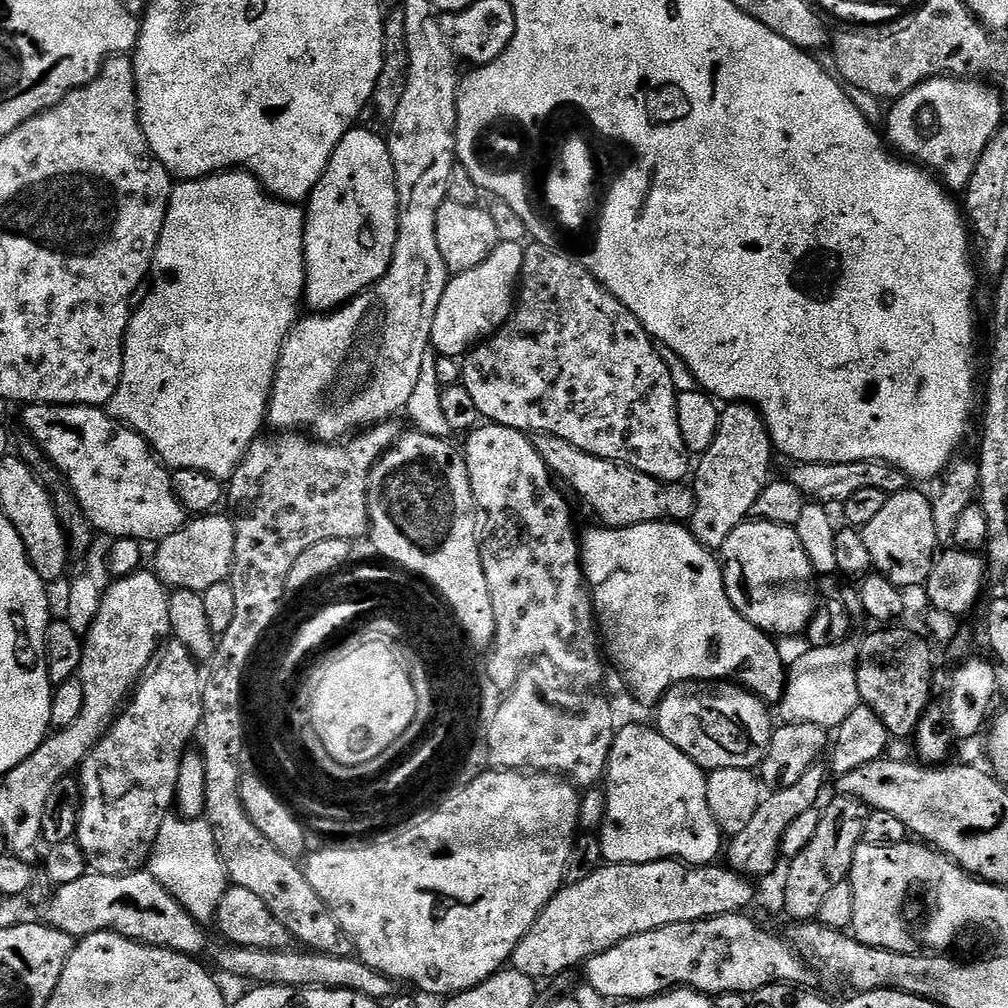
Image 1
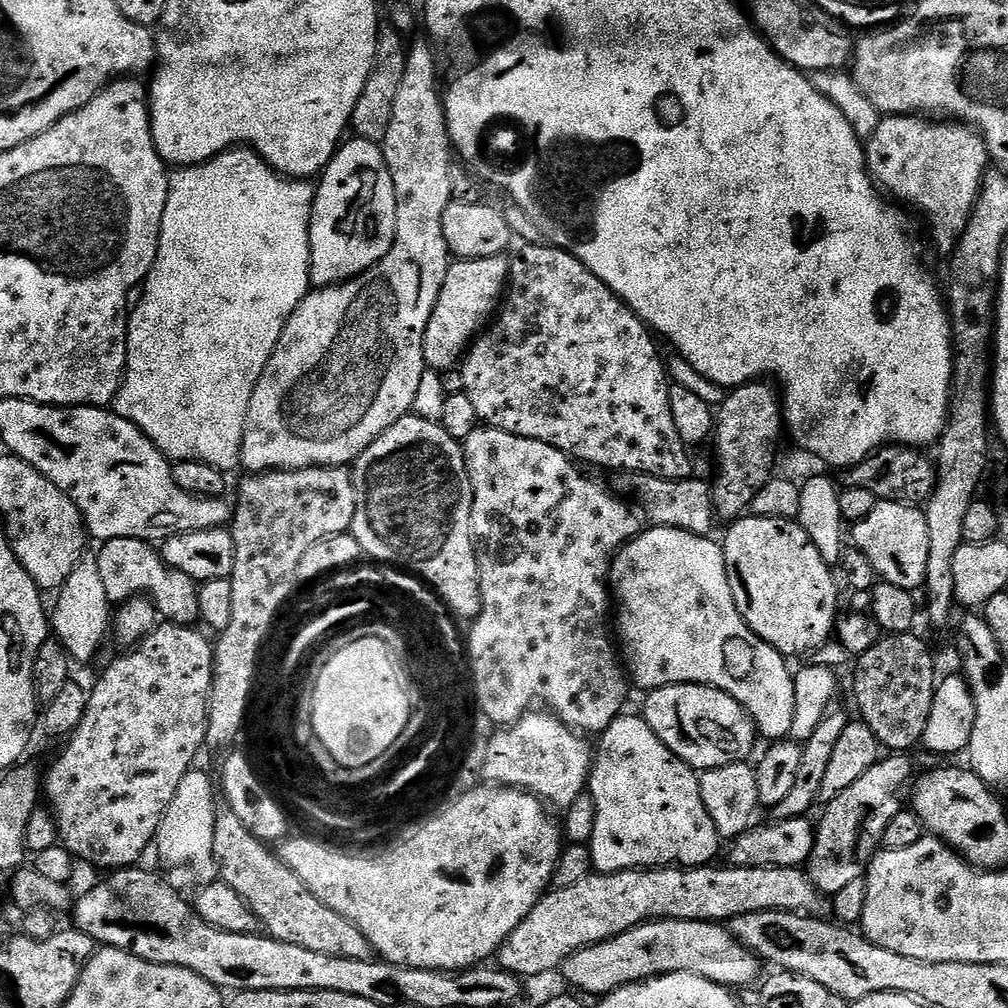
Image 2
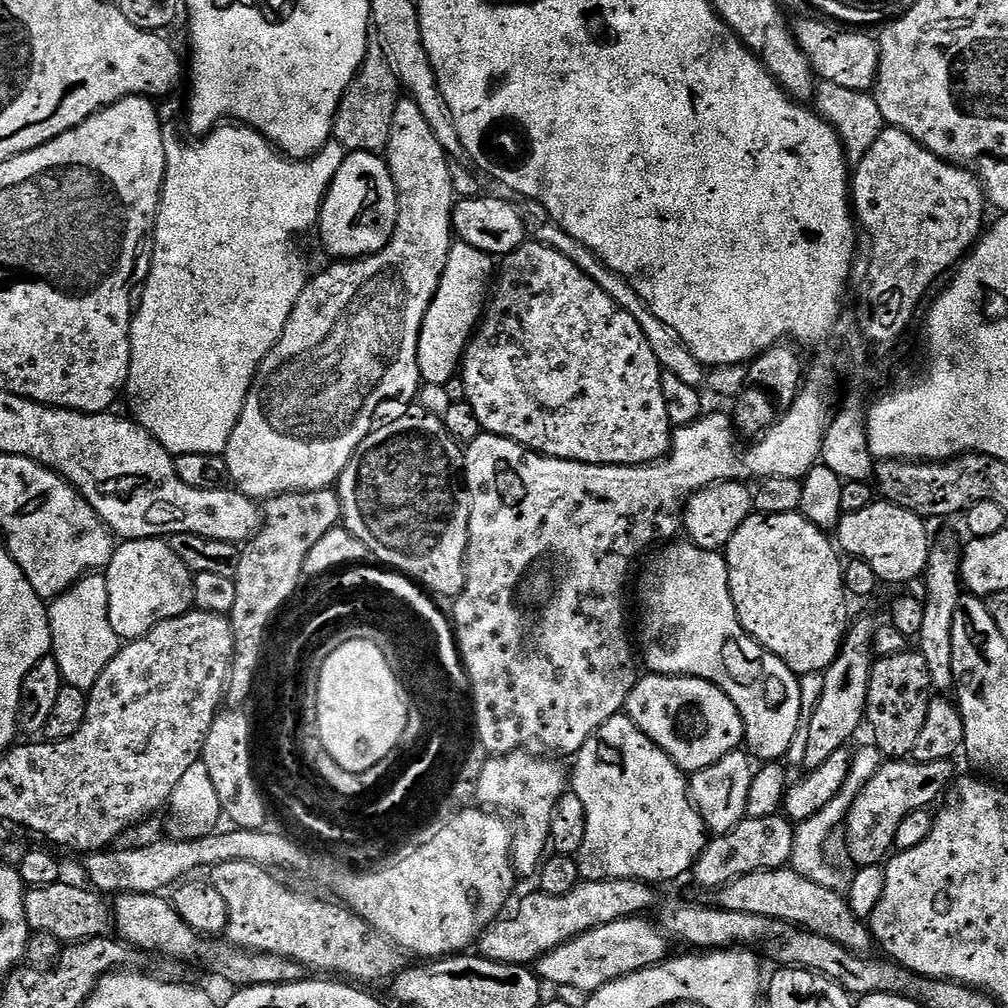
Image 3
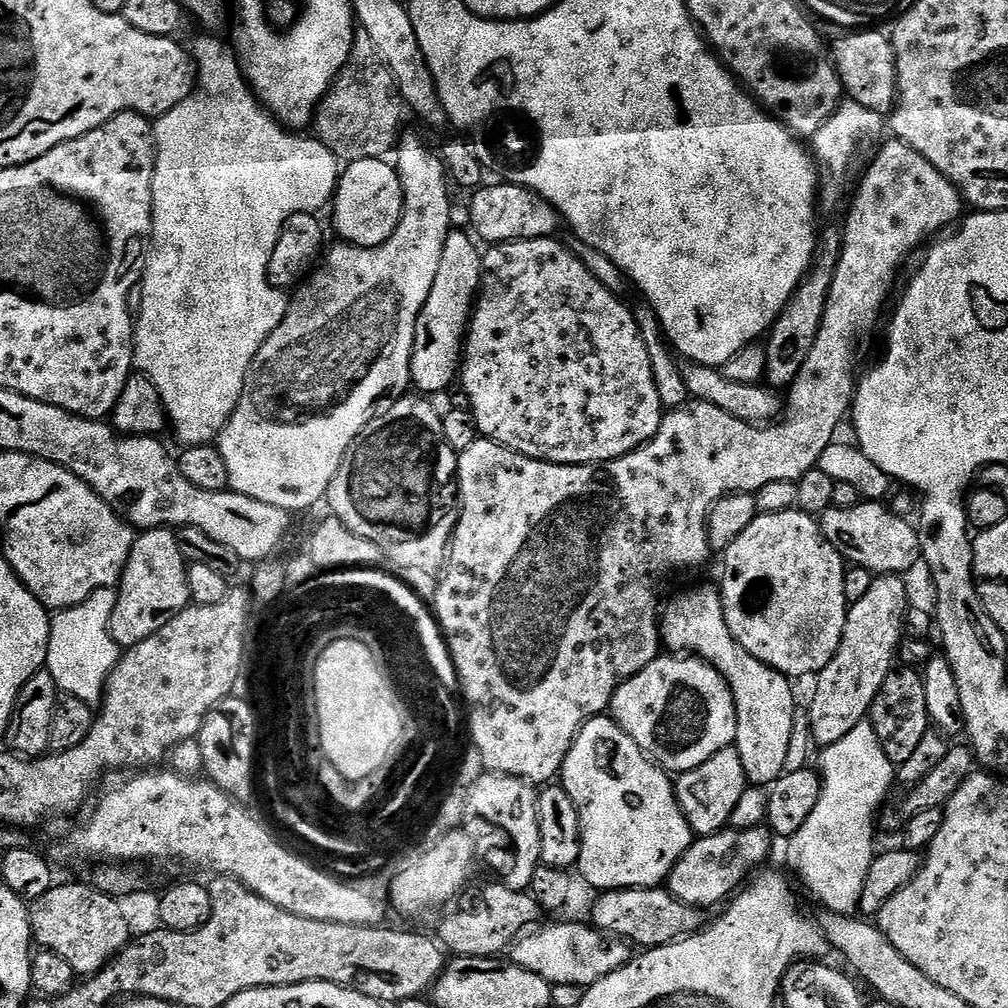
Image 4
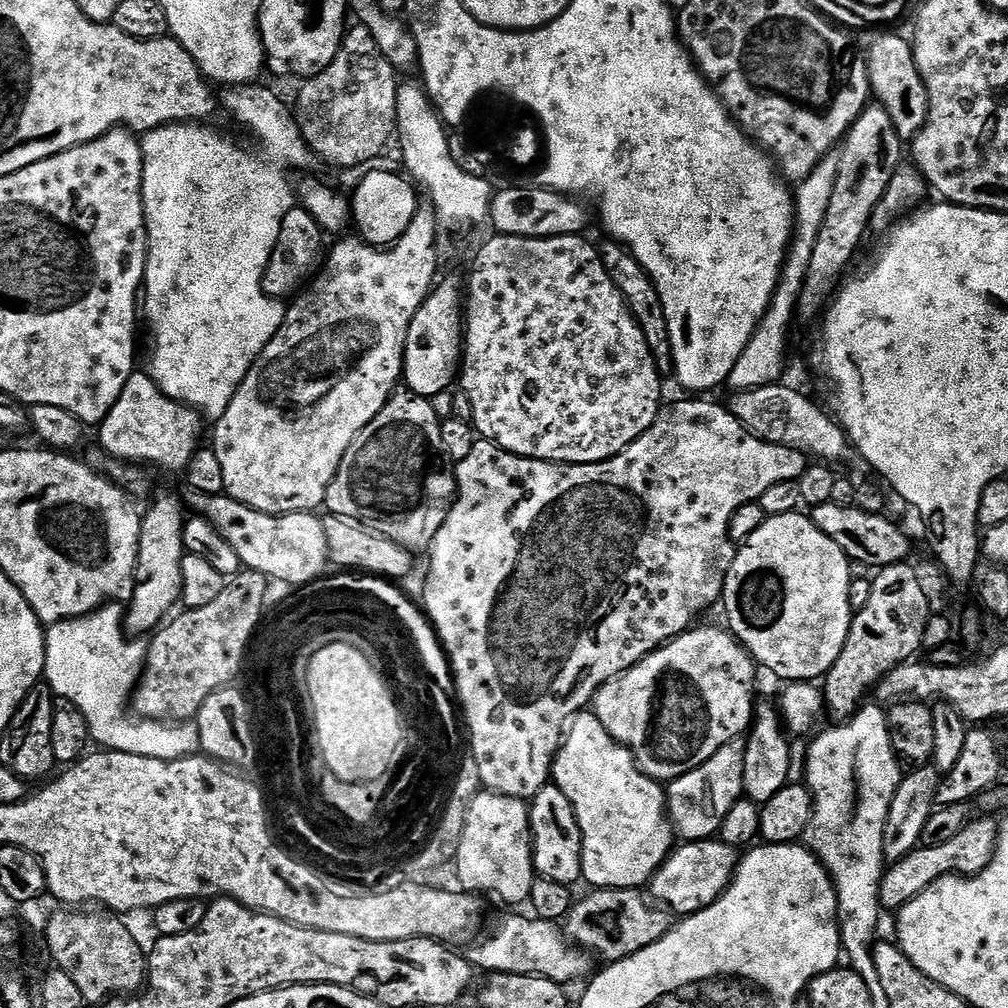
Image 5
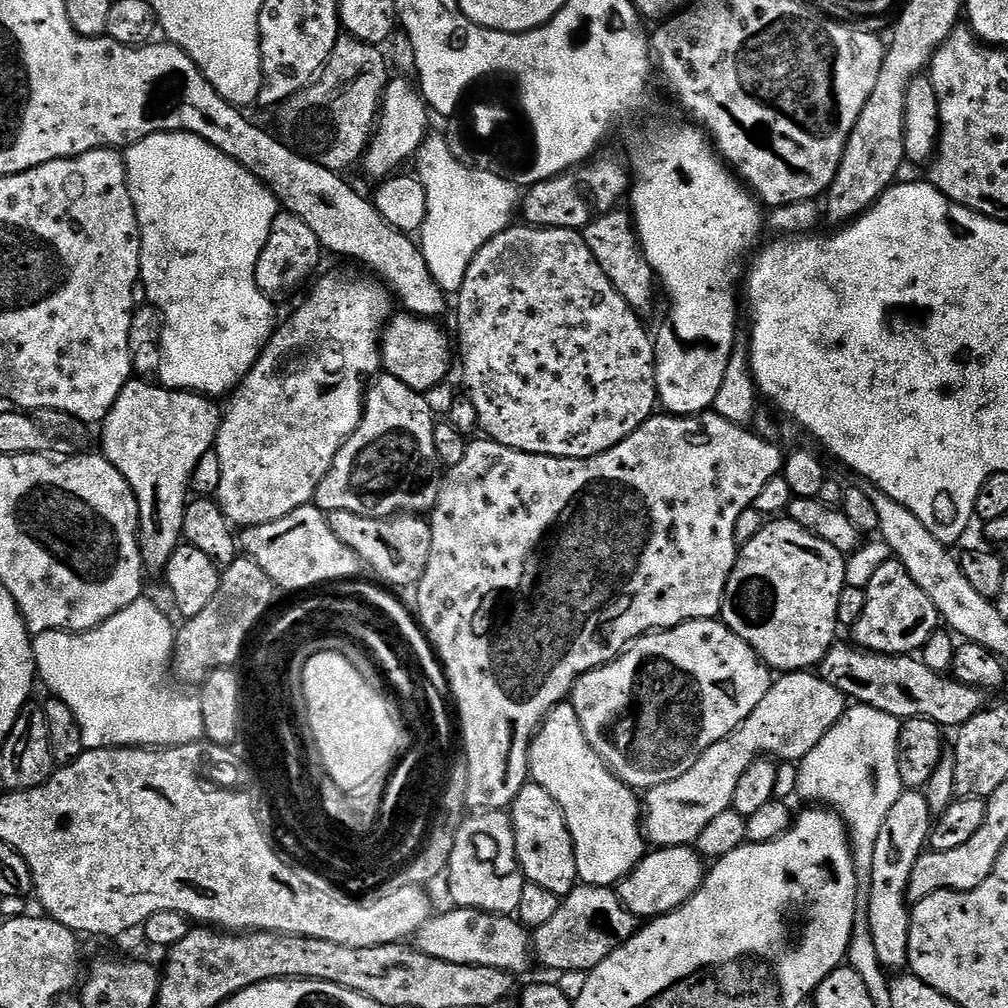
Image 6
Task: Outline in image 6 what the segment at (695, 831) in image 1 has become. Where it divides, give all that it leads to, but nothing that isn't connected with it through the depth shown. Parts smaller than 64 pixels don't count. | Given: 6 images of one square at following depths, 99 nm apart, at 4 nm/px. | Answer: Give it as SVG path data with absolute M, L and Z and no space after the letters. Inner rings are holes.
M571 702L555 704L544 717L530 746L528 771L531 783L542 786L558 802L566 818L574 842L579 883L593 884L596 888L619 885L646 855L642 800L594 754Z

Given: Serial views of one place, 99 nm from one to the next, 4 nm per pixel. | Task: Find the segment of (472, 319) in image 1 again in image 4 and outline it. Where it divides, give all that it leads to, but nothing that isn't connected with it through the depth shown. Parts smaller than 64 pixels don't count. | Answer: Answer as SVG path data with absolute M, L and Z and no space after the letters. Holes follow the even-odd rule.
M465 231L466 233L458 232L449 234L446 238L444 261L442 266L438 266L438 278L434 278L432 293L430 298L426 298L426 306L422 306L422 314L416 323L414 350L412 351L412 384L415 387L420 387L419 391L424 394L447 392L453 387L452 383L454 385L457 383L474 305L479 297L480 285L484 279L484 257L481 249L476 249L477 241L467 231Z

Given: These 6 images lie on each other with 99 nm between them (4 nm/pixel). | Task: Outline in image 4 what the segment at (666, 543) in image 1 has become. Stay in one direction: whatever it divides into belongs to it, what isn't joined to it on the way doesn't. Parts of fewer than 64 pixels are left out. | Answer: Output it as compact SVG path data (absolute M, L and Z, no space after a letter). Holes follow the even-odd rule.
M704 584L701 588L688 588L681 596L672 600L672 605L662 612L660 635L663 643L668 644L673 653L695 654L699 659L707 660L724 675L730 686L736 703L736 742L734 747L740 752L744 773L752 786L771 786L784 775L788 766L788 755L794 746L792 731L796 728L796 696L792 693L793 681L778 670L766 666L754 658L734 638L724 613L724 602L720 597L719 587Z

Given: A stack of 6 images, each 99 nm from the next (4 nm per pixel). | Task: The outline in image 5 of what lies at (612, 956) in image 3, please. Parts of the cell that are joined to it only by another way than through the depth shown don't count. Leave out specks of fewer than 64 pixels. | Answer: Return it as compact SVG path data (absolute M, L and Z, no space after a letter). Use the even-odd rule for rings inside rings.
M508 916L497 926L493 936L486 937L481 944L473 943L473 948L466 952L473 969L480 971L481 968L484 974L501 972L550 978L550 982L559 984L571 980L588 980L593 975L594 960L589 953L583 948L570 946L563 931L553 921L528 916Z

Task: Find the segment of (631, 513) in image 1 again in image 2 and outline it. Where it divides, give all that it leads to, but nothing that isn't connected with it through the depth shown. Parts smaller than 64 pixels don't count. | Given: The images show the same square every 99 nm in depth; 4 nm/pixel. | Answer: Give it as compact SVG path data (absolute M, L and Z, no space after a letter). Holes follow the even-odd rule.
M621 472L611 478L613 479L610 480L611 487L621 497L635 501L639 511L649 521L652 519L653 525L686 530L690 534L699 536L711 537L713 535L712 527L718 524L718 517L716 507L712 505L712 485L707 479L705 481L696 480L697 478L667 480L657 476L645 476L642 472Z

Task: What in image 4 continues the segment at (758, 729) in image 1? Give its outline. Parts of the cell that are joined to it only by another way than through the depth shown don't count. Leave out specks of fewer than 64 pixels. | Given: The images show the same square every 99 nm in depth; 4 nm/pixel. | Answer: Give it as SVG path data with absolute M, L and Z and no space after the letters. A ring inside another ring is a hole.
M661 654L618 688L610 715L661 768L683 774L736 742L736 703L724 675L692 654Z

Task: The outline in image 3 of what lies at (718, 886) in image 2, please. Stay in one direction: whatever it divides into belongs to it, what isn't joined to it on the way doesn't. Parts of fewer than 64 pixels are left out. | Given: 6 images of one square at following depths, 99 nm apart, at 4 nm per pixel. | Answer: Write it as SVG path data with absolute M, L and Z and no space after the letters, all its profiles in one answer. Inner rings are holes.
M791 867L746 874L730 881L715 896L714 904L717 908L742 910L742 914L758 914L784 920L797 928L805 928L807 932L822 934L822 938L830 938L830 942L836 942L838 946L851 952L868 954L873 951L872 929L865 921L856 917L854 910L850 910L847 899L837 889L810 882L810 878L802 878L802 874L793 872ZM585 880L570 890L570 894L561 896L533 890L529 896L521 898L520 905L512 913L509 911L503 918L491 921L481 931L479 955L503 964L535 965L550 950L598 926L648 914L656 904L656 892L653 885L643 880Z

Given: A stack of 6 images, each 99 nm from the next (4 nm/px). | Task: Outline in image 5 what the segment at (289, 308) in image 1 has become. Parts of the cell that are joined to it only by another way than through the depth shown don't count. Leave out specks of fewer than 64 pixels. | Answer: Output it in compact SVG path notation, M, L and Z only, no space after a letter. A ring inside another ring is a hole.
M236 86L231 89L228 100L236 104L236 120L244 128L252 131L254 139L260 143L260 156L239 148L232 140L227 140L220 132L212 128L204 128L200 122L169 122L161 128L154 128L143 133L140 140L140 149L144 159L144 173L142 174L142 202L144 203L144 217L146 218L146 230L148 231L148 257L146 258L146 270L142 285L142 312L148 315L148 324L152 327L152 368L150 375L152 381L162 389L170 398L174 398L187 408L192 408L200 413L205 421L215 422L226 414L226 406L234 398L238 386L246 378L246 374L254 366L254 362L266 350L270 338L278 334L278 330L284 321L285 305L279 299L272 299L264 295L263 274L270 262L270 256L274 252L275 243L278 242L278 234L282 220L289 214L292 208L297 207L298 196L294 191L294 184L288 181L284 171L287 168L308 168L314 161L314 153L308 144L300 136L300 128L296 124L296 118L291 107L288 108L268 88L256 88L260 86Z

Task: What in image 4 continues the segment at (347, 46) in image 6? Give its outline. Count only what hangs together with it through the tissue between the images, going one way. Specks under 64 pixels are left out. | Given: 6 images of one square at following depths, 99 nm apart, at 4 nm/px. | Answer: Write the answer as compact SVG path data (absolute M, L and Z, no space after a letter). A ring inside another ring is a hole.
M357 31L346 66L316 108L315 139L322 141L341 161L378 160L395 149L402 135L400 123L404 114L406 105L391 70L371 41L370 34Z

